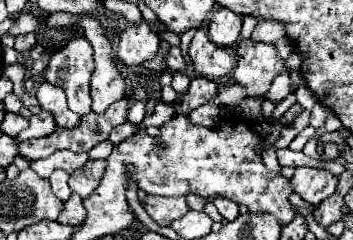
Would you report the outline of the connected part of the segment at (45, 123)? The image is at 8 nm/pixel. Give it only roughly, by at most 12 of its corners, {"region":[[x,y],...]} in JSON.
{"region":[[47,111],[33,115],[31,125],[17,141],[47,137],[57,129],[55,117]]}

